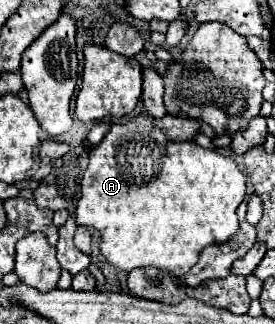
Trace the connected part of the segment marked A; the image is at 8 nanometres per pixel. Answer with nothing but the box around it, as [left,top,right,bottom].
[76,113,246,277]

